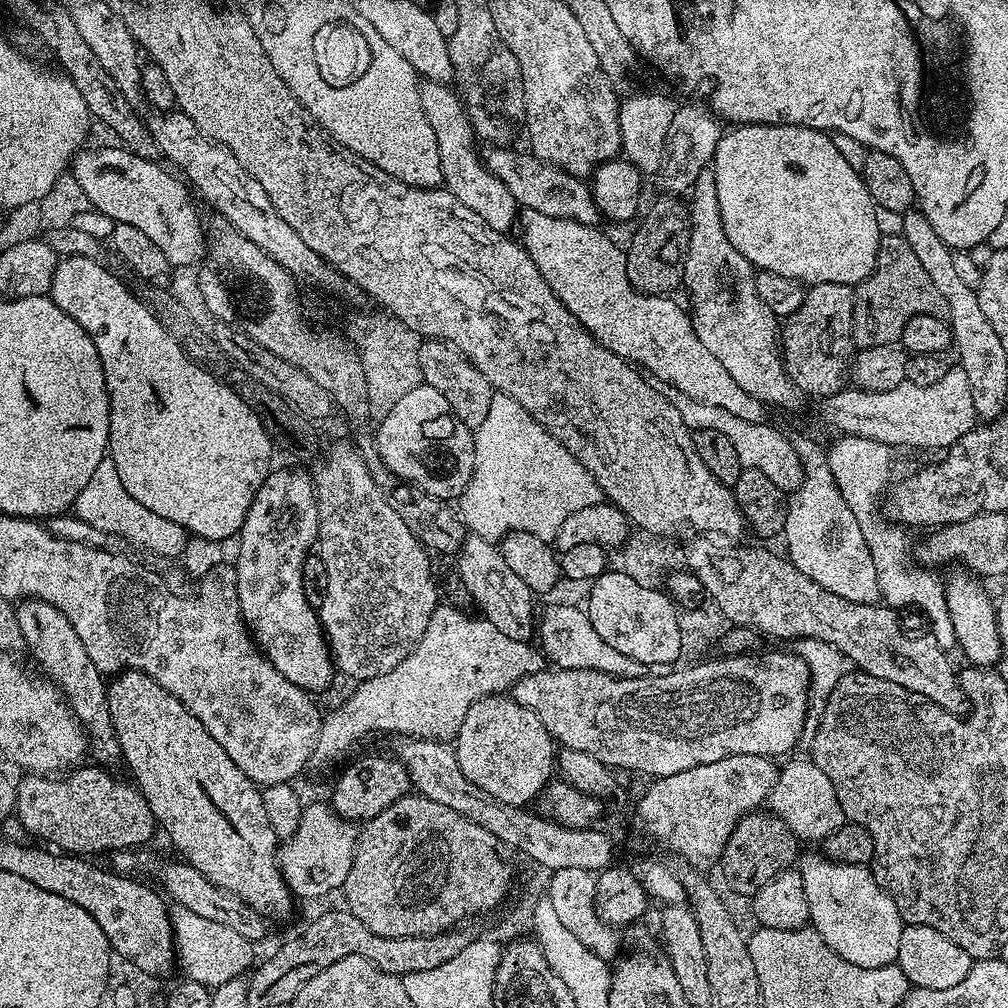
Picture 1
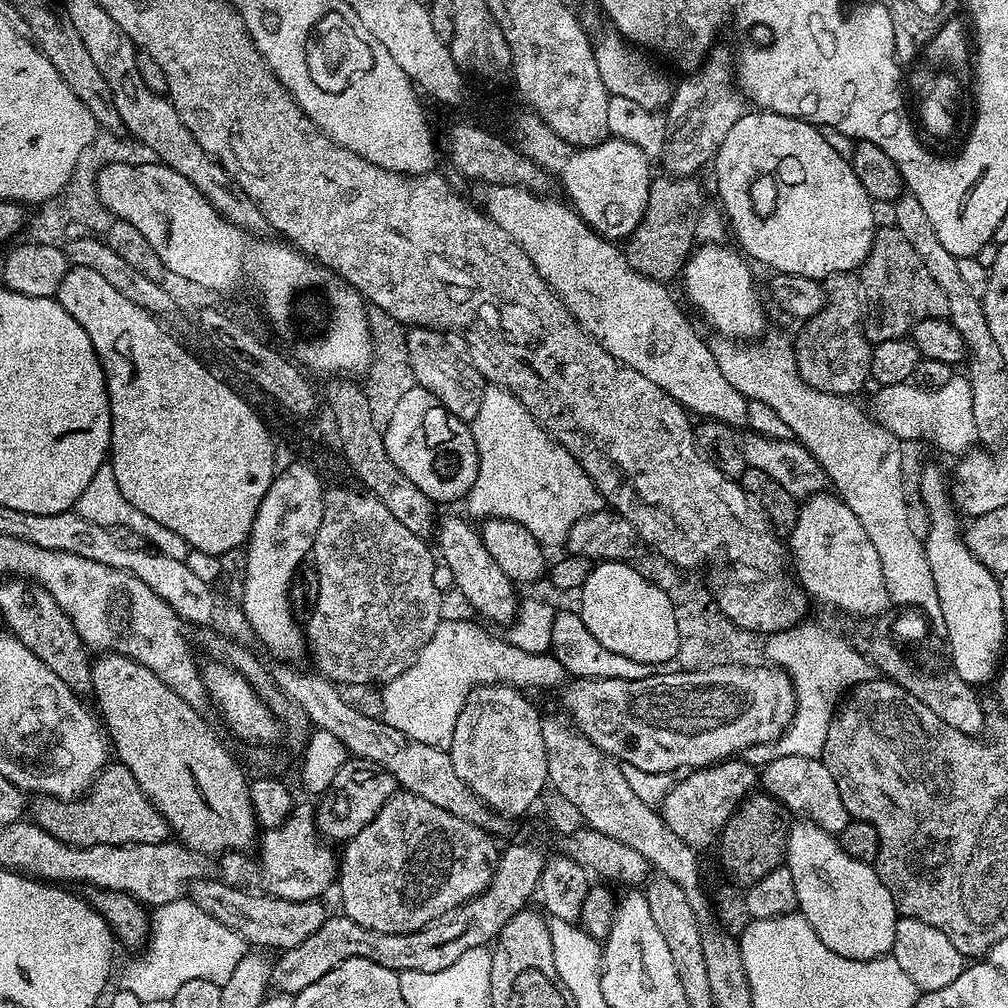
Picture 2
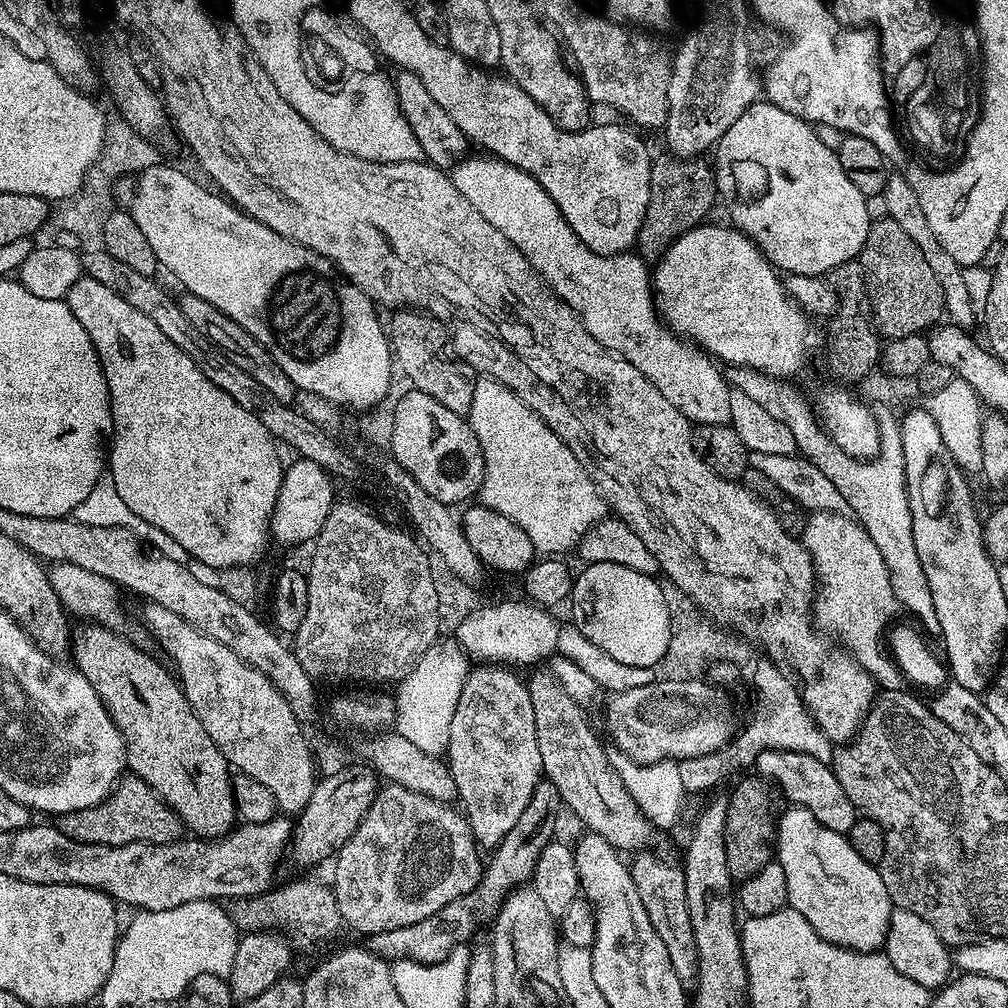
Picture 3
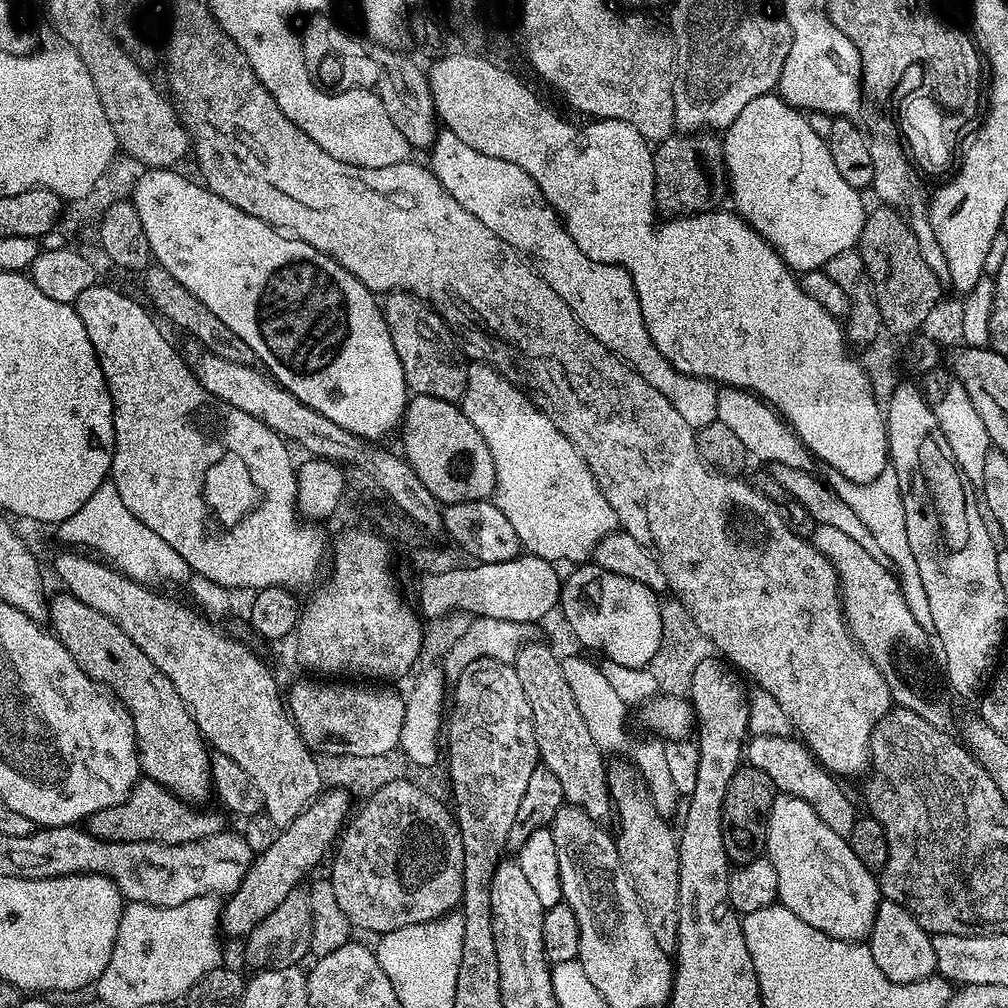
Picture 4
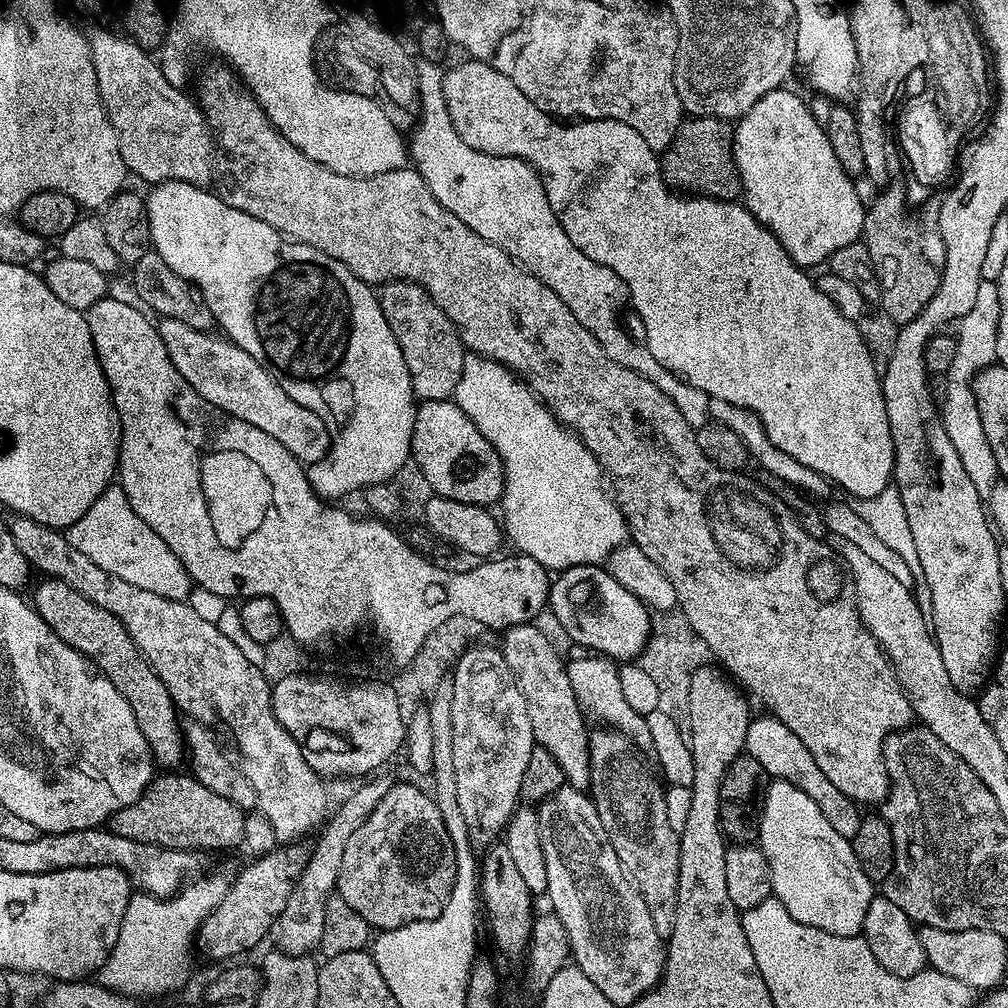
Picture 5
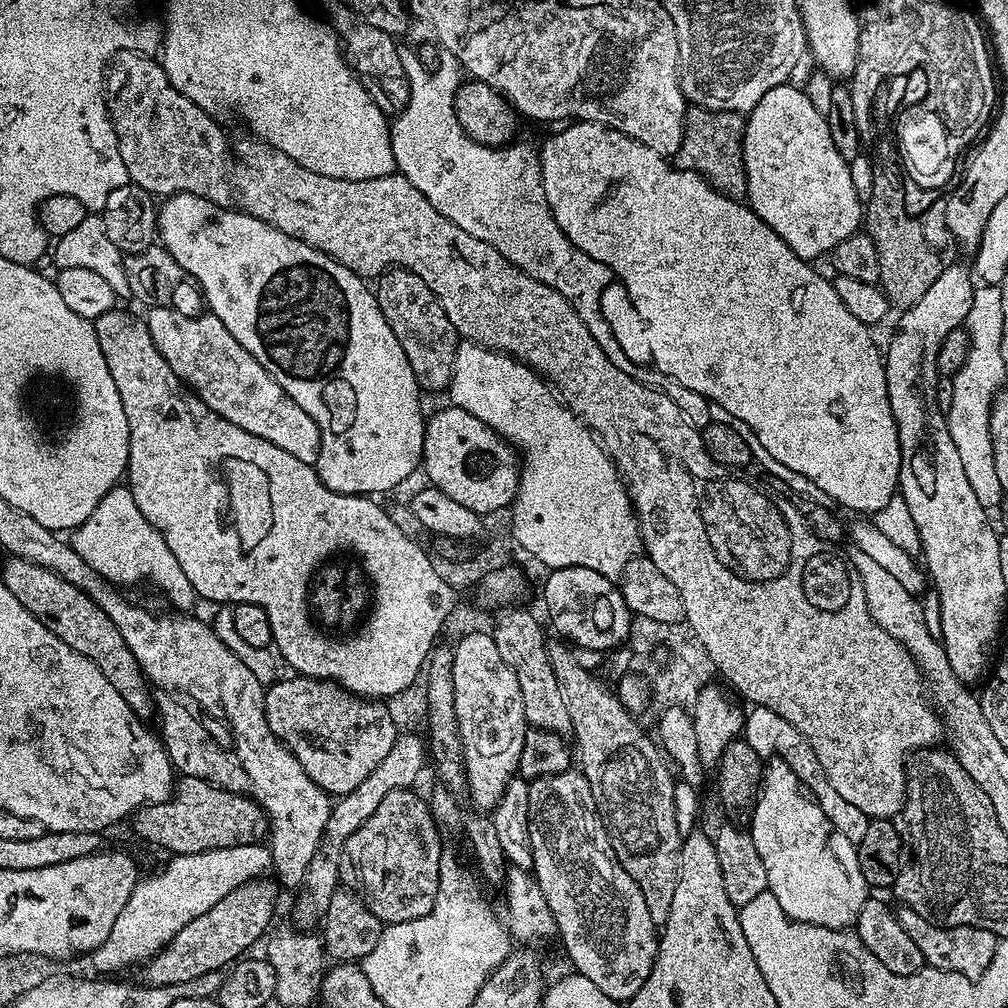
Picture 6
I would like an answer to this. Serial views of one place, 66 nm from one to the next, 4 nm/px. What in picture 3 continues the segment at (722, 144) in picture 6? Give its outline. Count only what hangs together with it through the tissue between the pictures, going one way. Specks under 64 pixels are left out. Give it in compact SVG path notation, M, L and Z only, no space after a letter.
M663 155L653 159L650 170L650 202L638 237L638 252L644 258L659 257L684 232L705 223L709 219L708 211L718 204L716 174L713 165L709 161L707 164L707 159Z

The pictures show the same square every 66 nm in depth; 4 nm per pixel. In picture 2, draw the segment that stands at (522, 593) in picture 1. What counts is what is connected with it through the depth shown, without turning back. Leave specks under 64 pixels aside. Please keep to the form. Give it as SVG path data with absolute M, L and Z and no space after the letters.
M463 515L460 516L448 516L439 521L438 527L435 529L434 532L434 541L436 540L435 547L438 549L440 547L440 552L442 555L444 555L444 564L446 567L448 567L448 572L450 575L452 575L452 580L451 583L458 589L462 590L462 594L466 596L466 599L468 602L470 602L470 606L472 607L473 613L477 617L480 616L486 616L488 619L493 620L494 623L496 624L502 624L502 626L508 626L512 624L512 622L516 619L516 614L517 614L517 607L518 607L518 597L516 598L516 592L518 592L517 585L512 583L512 580L510 578L506 578L506 574L502 574L502 569L498 565L495 564L494 558L490 558L490 552L486 550L486 546L484 545L484 540L481 539L479 531L475 527L471 528L470 525L467 524L469 521L465 519Z

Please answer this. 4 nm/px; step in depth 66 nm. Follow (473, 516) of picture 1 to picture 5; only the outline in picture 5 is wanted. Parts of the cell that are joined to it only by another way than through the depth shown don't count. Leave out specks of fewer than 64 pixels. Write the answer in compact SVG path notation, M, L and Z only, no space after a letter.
M465 355L454 403L470 418L470 422L474 422L474 426L478 426L478 430L482 430L490 446L494 446L502 458L504 494L498 501L498 508L504 511L503 535L512 539L517 553L534 558L549 570L583 564L600 566L619 544L629 539L628 524L606 487L606 477L594 454L590 454L576 434L565 428L552 411L540 403L540 397L515 372L485 356Z

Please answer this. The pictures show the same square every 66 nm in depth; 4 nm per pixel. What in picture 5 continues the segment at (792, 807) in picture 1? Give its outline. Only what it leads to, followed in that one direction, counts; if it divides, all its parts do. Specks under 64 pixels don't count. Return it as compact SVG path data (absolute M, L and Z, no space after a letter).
M772 714L757 715L746 730L744 752L752 756L754 762L758 762L758 766L762 766L762 770L768 773L769 777L785 780L796 786L798 790L802 790L803 794L806 794L806 798L810 798L810 802L814 802L814 806L818 806L818 810L822 810L826 822L830 822L830 826L834 826L834 830L838 830L838 834L842 834L842 838L852 841L862 817L861 805L846 794L842 794L842 790L838 790L838 786L834 786L834 782L830 782L830 778L826 778L826 774L822 774L818 762L814 762L810 750L806 750L806 746L802 746L798 734L794 734L794 730L790 730L790 726L786 726Z

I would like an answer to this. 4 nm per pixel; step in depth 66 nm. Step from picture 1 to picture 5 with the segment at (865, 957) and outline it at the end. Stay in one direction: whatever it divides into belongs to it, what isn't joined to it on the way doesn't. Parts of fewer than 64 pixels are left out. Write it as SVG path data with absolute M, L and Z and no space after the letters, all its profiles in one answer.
M806 794L800 796L800 804L804 804L800 832L764 832L758 837L758 847L770 866L772 895L786 906L790 918L806 926L826 930L826 934L861 935L874 884L863 873L850 841L826 822L822 810Z

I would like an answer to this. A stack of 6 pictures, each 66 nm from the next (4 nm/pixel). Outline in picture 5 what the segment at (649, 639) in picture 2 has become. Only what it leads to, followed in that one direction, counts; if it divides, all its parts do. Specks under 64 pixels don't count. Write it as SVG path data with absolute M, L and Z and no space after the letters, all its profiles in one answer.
M583 564L573 568L563 569L560 576L551 581L548 593L548 608L556 615L560 628L576 644L581 644L581 649L592 654L599 654L613 662L632 662L641 655L645 644L649 640L652 630L652 619L650 610L639 600L633 592L626 590L622 582L618 582L611 576L607 567L594 564Z

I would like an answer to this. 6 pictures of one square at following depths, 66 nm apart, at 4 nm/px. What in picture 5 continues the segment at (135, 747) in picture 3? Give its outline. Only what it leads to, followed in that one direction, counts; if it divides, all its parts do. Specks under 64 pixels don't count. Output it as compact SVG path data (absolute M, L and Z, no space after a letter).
M55 578L41 579L41 584L30 595L30 603L39 616L74 650L84 655L95 669L110 682L114 682L114 690L130 702L130 710L134 710L134 718L138 718L138 730L146 738L152 751L153 761L160 764L161 769L172 770L176 763L186 756L184 733L181 721L176 721L178 709L172 701L170 690L158 678L156 671L149 666L148 660L140 653L138 646L130 638L126 626L110 614L110 610L102 610L102 606L94 606L90 598L86 598L78 590L66 586L66 582Z

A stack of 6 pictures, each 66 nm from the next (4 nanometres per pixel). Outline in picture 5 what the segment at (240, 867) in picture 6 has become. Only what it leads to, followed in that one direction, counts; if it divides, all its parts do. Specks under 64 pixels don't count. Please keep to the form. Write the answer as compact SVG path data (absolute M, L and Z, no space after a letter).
M220 872L199 876L189 879L175 896L133 895L118 930L118 942L97 971L97 983L135 998L181 989L192 971L190 950L200 923L222 902L230 883Z

